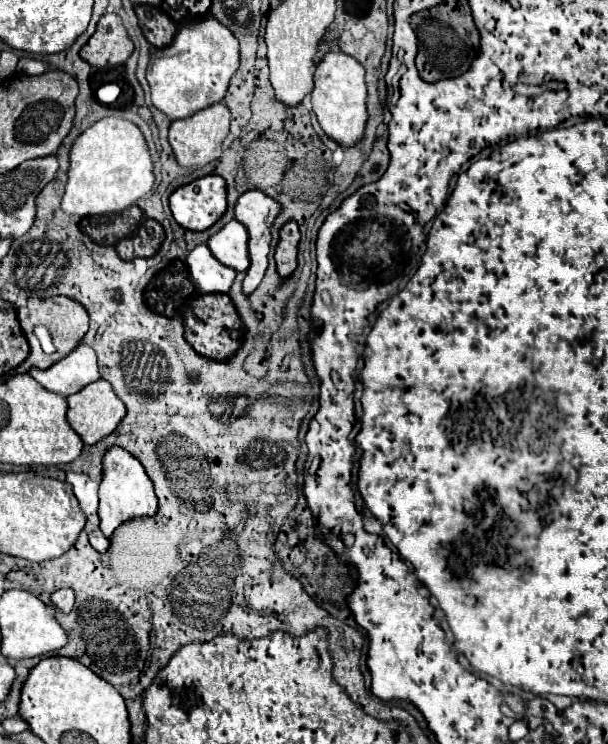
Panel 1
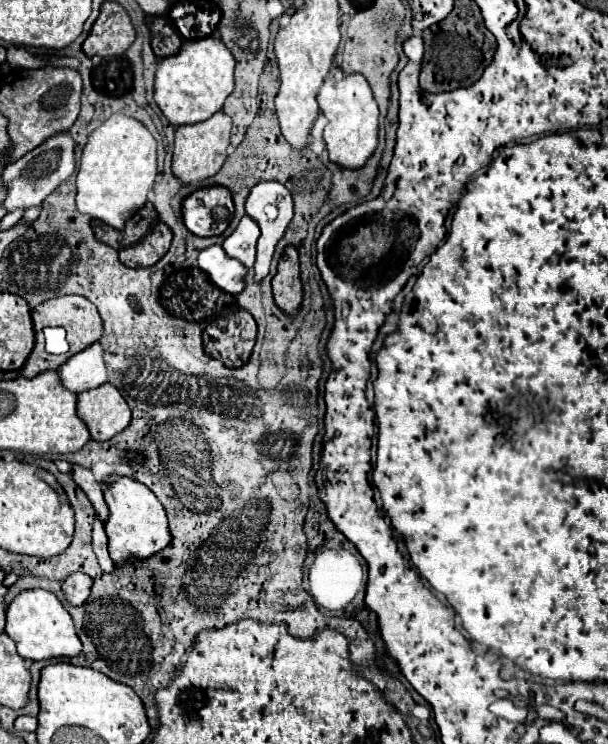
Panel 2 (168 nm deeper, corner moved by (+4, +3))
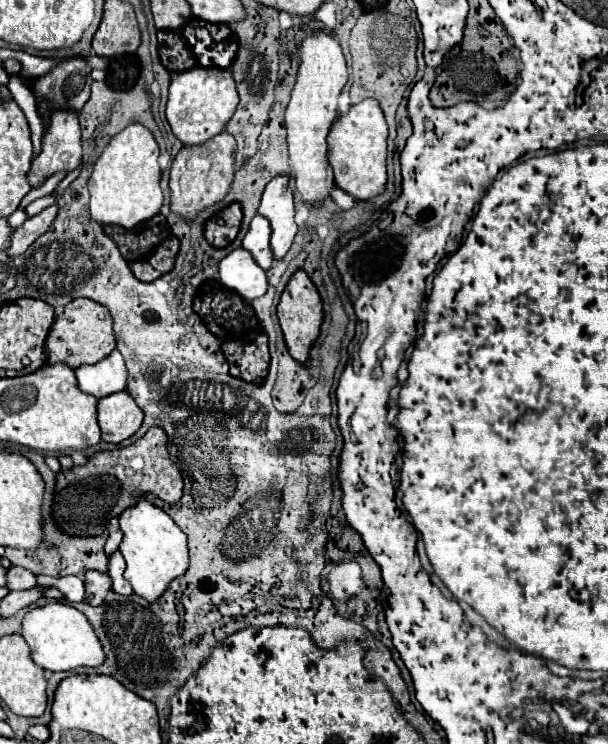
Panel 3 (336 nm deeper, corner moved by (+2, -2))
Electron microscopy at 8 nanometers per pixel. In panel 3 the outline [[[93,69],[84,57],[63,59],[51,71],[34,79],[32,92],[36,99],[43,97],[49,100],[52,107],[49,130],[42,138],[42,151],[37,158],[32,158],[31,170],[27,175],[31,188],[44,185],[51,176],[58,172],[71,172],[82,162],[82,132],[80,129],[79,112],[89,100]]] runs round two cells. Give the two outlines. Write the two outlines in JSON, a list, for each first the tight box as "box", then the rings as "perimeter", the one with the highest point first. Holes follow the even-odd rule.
[{"box":[32,57,94,112],"perimeter":[[[71,57],[63,59],[58,65],[55,65],[51,71],[45,73],[42,77],[34,79],[32,84],[32,92],[36,99],[43,97],[49,100],[52,111],[60,109],[60,107],[73,108],[80,112],[83,105],[89,100],[91,86],[94,82],[91,77],[93,69],[84,57]]]},{"box":[27,107,82,188],"perimeter":[[[60,107],[52,111],[49,130],[42,138],[42,151],[37,158],[32,158],[31,170],[27,175],[31,188],[44,185],[51,176],[58,172],[71,172],[82,162],[82,132],[79,112],[73,108]]]}]

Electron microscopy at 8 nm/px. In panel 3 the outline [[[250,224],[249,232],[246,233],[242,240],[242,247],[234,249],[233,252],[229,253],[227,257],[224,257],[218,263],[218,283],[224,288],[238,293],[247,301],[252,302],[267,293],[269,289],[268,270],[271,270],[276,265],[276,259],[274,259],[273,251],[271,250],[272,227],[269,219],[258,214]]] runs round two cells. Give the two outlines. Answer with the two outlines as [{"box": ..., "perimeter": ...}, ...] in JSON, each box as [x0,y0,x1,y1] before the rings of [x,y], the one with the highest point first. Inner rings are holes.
[{"box":[242,214,276,270],"perimeter":[[[258,214],[250,224],[249,232],[246,233],[242,240],[242,248],[253,254],[254,261],[257,262],[259,267],[271,270],[276,265],[276,259],[274,259],[271,250],[272,227],[269,219]]]},{"box":[218,249,269,302],"perimeter":[[[234,249],[221,259],[218,268],[219,285],[231,289],[249,302],[263,297],[269,289],[268,270],[259,267],[247,249]]]}]

